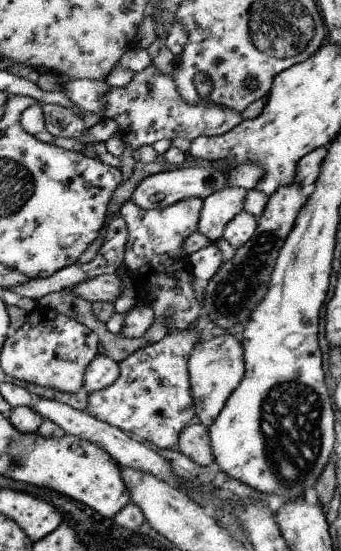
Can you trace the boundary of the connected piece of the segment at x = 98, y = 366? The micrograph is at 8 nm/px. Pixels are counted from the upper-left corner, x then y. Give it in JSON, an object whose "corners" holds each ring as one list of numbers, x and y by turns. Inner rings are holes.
{"corners":[[106,354,96,356,86,368,83,388,89,394,106,389,117,380,119,373,118,362]]}

